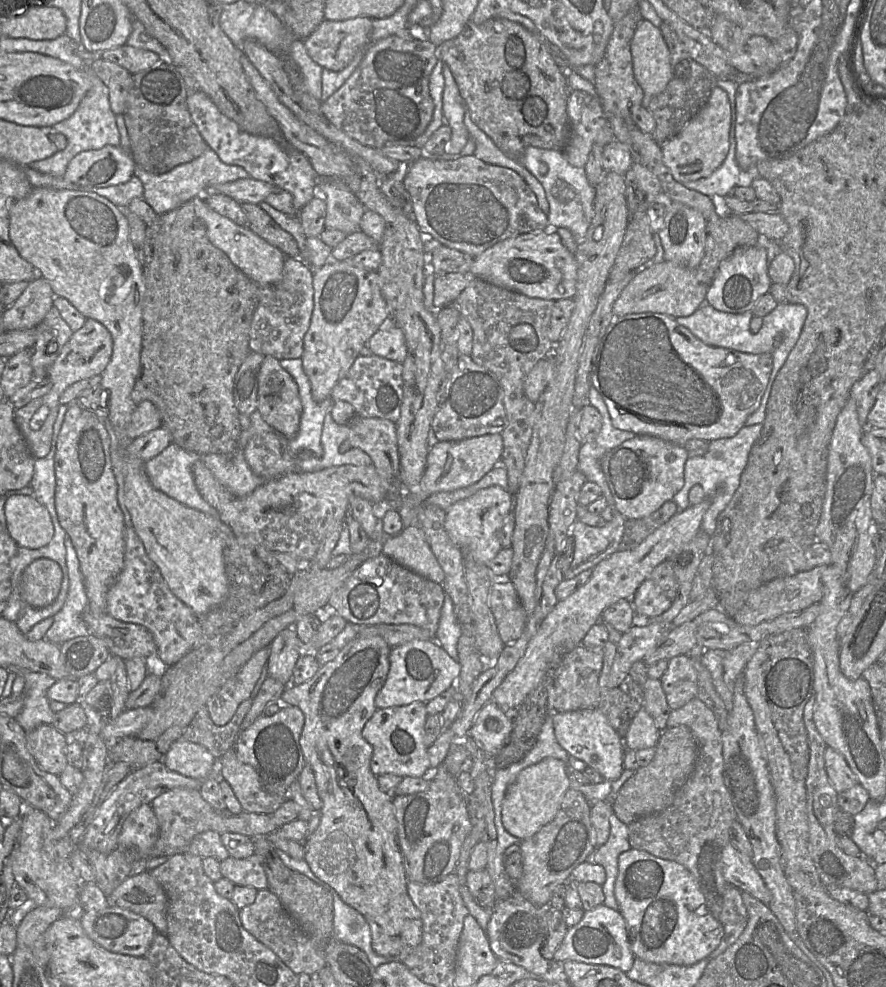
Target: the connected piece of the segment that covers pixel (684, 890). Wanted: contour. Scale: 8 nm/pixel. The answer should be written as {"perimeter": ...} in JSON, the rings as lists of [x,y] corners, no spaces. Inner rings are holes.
{"perimeter":[[[637,849],[622,852],[618,858],[615,898],[622,914],[635,957],[657,964],[690,966],[708,957],[719,945],[724,925],[710,911],[705,896],[692,873],[683,865]]]}

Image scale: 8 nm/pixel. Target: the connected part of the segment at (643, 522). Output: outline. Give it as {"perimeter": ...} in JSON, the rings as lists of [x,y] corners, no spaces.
{"perimeter":[[[669,500],[646,517],[628,519],[625,524],[620,549],[634,549],[679,511],[678,505],[673,500]]]}

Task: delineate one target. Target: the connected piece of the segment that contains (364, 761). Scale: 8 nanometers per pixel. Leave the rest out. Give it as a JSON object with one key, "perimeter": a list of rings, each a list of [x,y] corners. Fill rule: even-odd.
{"perimeter":[[[357,636],[340,649],[333,660],[320,666],[310,680],[300,685],[288,685],[280,702],[298,707],[305,716],[300,746],[306,763],[314,772],[322,800],[320,823],[304,841],[304,860],[318,879],[332,887],[347,905],[366,919],[371,929],[373,950],[402,962],[421,941],[422,918],[407,891],[408,879],[398,844],[393,797],[380,790],[377,776],[370,768],[373,747],[362,736],[364,725],[377,710],[375,697],[389,671],[391,648],[380,636]]]}

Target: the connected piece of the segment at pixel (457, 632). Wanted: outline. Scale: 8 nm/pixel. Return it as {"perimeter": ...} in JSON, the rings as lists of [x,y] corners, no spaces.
{"perimeter":[[[445,594],[444,604],[440,613],[438,630],[435,641],[448,653],[448,655],[458,662],[457,642],[461,635],[461,628],[456,618],[453,602]]]}

